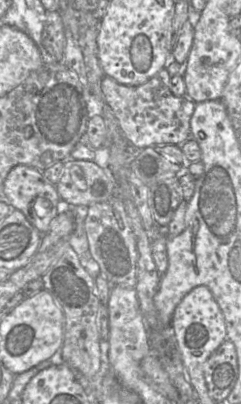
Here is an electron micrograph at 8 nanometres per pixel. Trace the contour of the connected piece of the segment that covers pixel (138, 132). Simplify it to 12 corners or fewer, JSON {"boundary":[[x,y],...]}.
{"boundary":[[162,69],[138,86],[101,80],[134,147],[191,140],[196,103]]}

